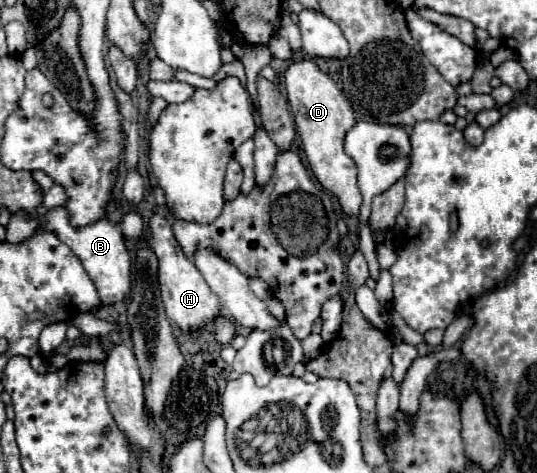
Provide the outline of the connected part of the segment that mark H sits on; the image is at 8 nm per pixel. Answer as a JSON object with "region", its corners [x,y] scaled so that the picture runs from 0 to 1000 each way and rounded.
{"region":[[[289,450],[277,463],[277,484],[281,484],[281,522],[296,552],[292,594],[296,594],[300,632],[304,632],[311,670],[341,700],[371,700],[408,662],[408,653],[412,653],[408,628],[389,611],[389,603],[382,598],[382,590],[374,586],[374,577],[367,573],[359,552],[341,535],[337,518],[322,501],[318,471],[304,455]]]}

